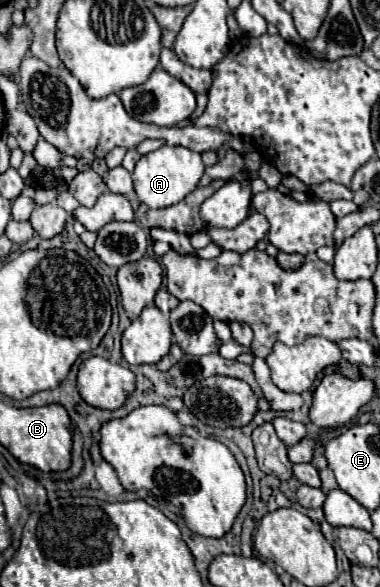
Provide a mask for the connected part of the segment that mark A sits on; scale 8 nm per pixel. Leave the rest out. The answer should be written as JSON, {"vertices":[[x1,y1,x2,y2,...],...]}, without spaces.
{"vertices":[[162,146,146,156,142,156,134,168,134,190,140,202,150,208,168,208,184,200,200,182,204,174,204,162,198,152,192,152,184,146]]}

